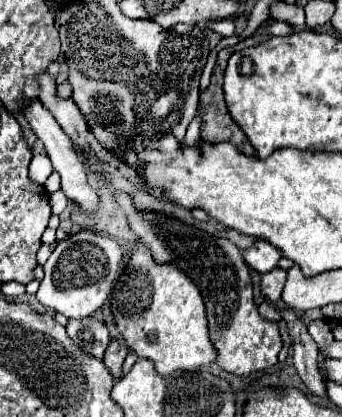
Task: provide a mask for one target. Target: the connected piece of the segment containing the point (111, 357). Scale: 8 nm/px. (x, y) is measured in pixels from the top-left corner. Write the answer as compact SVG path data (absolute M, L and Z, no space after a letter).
M113 340L113 344L109 344L109 348L107 348L107 352L105 352L103 364L105 364L105 368L113 374L115 380L119 380L119 378L123 376L121 366L123 366L123 360L125 360L127 354L129 354L129 348L127 348L125 344L117 342L117 340Z

